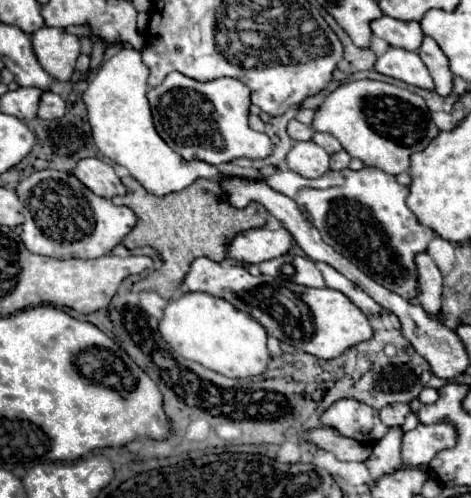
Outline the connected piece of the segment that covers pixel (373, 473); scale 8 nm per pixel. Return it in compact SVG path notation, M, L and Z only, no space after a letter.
M390 427L388 433L372 447L372 455L366 463L370 477L376 481L380 475L396 471L402 461L400 461L400 445L402 445L402 435L404 431L400 427Z

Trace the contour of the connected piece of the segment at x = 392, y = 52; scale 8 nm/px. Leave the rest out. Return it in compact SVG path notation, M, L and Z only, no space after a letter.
M390 47L384 55L376 61L376 71L382 75L400 79L404 83L434 91L434 81L430 77L428 67L422 63L420 55L414 51L404 51L398 47Z

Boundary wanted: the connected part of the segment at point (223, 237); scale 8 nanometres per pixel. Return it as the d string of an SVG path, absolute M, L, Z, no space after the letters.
M124 177L122 183L128 193L122 197L114 197L112 203L126 205L138 215L138 225L132 229L132 233L124 237L122 243L128 249L148 245L156 249L162 259L162 267L138 281L134 285L134 291L156 291L164 299L172 299L178 295L190 263L196 257L212 257L212 261L224 261L228 255L226 247L238 233L254 227L264 227L268 219L268 211L260 203L250 203L246 209L236 209L228 203L222 203L218 199L222 195L220 185L210 179L196 179L186 189L168 193L164 197L148 193L134 177Z

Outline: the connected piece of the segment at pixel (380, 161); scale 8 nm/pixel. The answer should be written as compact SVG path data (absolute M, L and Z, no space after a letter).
M370 79L348 81L328 93L322 105L314 111L310 127L312 131L334 135L350 157L356 157L364 161L364 165L382 169L390 175L408 171L410 155L424 151L438 135L426 101L420 95L404 87Z

